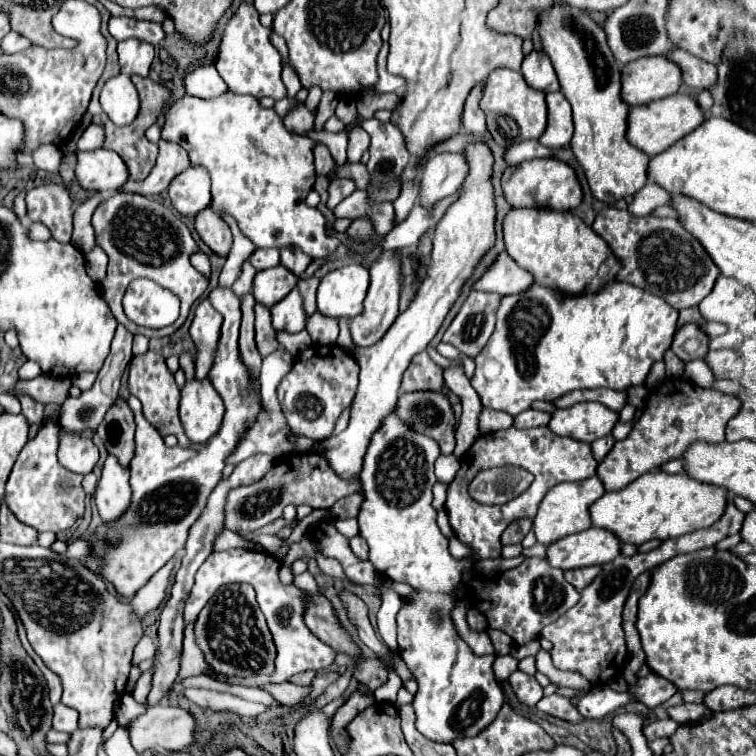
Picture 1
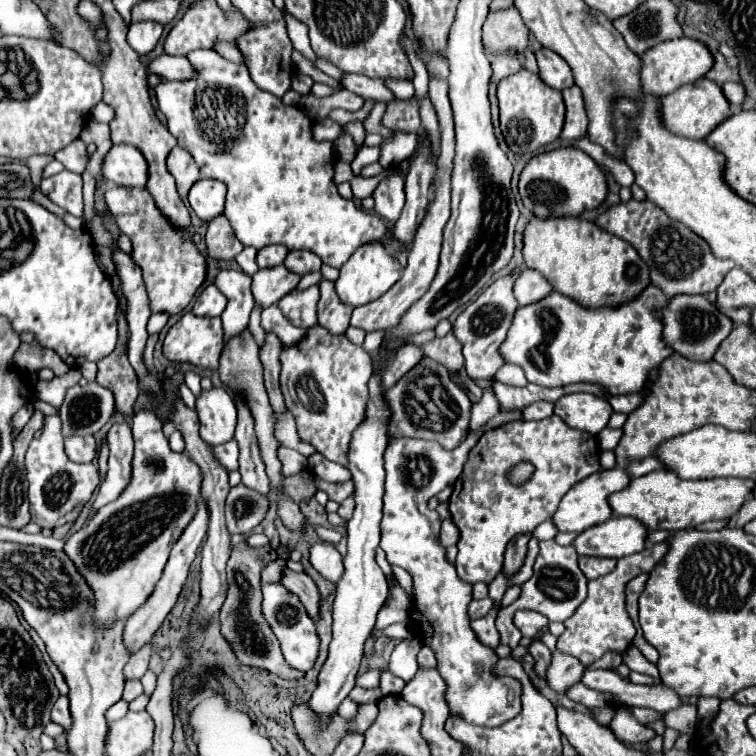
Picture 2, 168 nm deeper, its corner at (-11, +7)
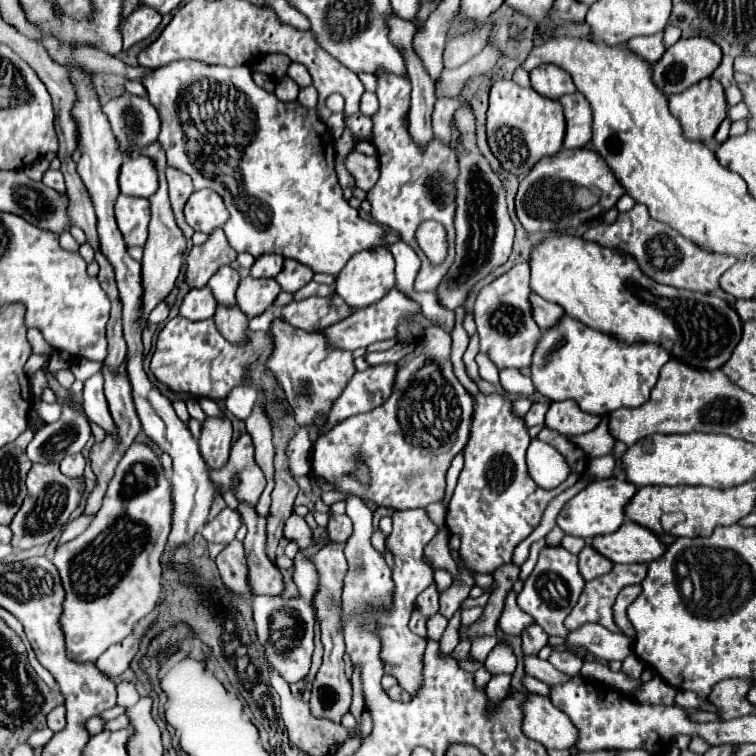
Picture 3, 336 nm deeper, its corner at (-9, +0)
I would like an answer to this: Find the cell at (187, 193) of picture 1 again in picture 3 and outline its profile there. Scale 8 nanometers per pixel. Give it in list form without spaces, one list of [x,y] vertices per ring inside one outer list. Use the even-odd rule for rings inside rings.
[[[200,189],[200,191],[194,191],[190,199],[186,201],[184,217],[186,217],[186,223],[194,231],[210,233],[222,227],[228,221],[230,213],[224,207],[224,201],[216,191]]]

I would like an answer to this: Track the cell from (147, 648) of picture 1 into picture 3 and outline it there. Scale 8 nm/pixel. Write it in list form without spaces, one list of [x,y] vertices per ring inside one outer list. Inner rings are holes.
[[[120,683],[118,685],[118,701],[116,701],[116,705],[132,707],[134,703],[138,703],[138,699],[140,699],[140,695],[138,695],[138,691],[136,691],[136,687],[132,683]]]

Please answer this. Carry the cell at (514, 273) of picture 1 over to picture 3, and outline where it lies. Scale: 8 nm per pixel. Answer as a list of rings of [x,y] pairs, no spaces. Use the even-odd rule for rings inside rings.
[[[536,293],[530,297],[530,303],[532,303],[532,311],[534,311],[534,321],[544,331],[550,329],[550,327],[554,327],[554,323],[558,323],[558,319],[564,317],[562,307],[558,307],[556,303],[550,303],[546,299],[542,299]]]

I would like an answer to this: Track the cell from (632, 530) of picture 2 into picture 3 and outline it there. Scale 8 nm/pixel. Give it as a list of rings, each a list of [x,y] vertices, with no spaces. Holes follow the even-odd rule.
[[[626,521],[616,533],[596,537],[592,545],[614,563],[650,563],[666,551],[656,533],[632,521]]]

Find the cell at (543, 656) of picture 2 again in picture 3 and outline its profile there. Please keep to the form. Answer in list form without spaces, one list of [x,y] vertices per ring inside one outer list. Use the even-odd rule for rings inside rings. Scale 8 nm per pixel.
[[[530,625],[530,627],[526,627],[526,631],[522,631],[522,649],[524,649],[524,653],[536,655],[546,643],[548,643],[548,635],[542,631],[542,627]]]

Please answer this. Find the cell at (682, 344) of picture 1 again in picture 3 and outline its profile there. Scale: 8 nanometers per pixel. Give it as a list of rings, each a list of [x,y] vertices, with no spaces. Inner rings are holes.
[[[554,235],[538,243],[530,255],[530,287],[540,297],[558,303],[568,317],[578,319],[580,323],[612,335],[624,343],[658,343],[664,347],[672,357],[684,361],[686,365],[700,367],[700,369],[720,369],[732,355],[738,339],[742,337],[742,321],[738,313],[720,297],[690,289],[678,289],[662,283],[654,283],[646,277],[640,269],[626,277],[622,273],[624,257],[608,247],[598,243],[588,243],[580,237],[570,235]]]

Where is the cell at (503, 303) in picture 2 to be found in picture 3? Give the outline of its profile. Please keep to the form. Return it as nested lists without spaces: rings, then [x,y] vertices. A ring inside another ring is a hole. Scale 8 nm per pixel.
[[[528,261],[514,265],[510,271],[480,289],[474,303],[474,317],[480,333],[480,351],[488,353],[496,367],[530,367],[534,347],[542,339],[542,329],[534,323],[530,311],[530,265]]]

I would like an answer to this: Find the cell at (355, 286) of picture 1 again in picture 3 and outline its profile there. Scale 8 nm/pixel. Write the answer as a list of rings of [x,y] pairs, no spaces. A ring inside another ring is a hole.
[[[372,247],[372,249],[364,249],[364,251],[350,257],[346,267],[336,277],[334,291],[352,309],[362,309],[362,307],[368,307],[372,303],[378,303],[378,299],[382,299],[394,287],[394,283],[396,283],[396,279],[394,279],[394,257],[390,255],[390,251],[386,251],[386,247]]]

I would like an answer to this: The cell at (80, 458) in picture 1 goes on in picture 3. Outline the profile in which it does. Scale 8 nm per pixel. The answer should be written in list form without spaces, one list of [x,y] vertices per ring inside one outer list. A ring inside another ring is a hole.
[[[78,453],[78,455],[68,455],[68,457],[62,459],[62,463],[60,463],[60,471],[62,471],[66,477],[82,477],[84,465],[86,465],[86,459],[84,459],[82,453]]]

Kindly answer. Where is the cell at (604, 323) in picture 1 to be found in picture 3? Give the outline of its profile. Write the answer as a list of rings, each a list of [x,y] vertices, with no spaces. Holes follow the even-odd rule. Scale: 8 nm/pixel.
[[[564,317],[538,343],[532,361],[532,381],[550,401],[574,399],[582,411],[606,415],[606,411],[620,407],[644,405],[668,359],[670,355],[656,343],[620,343],[572,317]]]

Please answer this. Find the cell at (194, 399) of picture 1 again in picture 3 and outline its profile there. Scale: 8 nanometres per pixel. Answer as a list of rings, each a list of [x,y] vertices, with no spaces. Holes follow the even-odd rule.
[[[206,419],[202,423],[200,455],[210,469],[220,469],[226,465],[232,447],[232,425],[230,419]]]

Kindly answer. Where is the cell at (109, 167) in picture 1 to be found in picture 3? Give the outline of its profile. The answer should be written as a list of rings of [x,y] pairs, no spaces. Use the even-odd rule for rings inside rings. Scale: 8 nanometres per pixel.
[[[150,157],[128,159],[120,169],[120,191],[132,197],[150,197],[158,189],[158,169]]]

